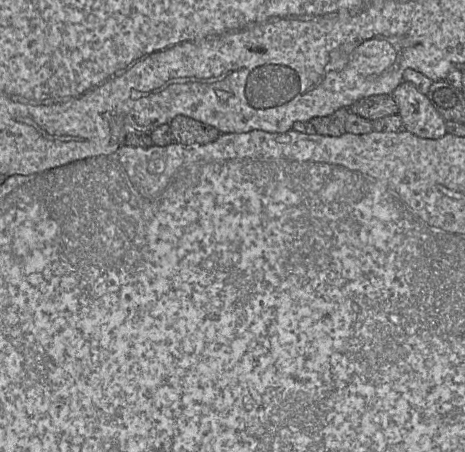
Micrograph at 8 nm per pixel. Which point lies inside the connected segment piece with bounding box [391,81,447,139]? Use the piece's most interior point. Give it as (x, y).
(420, 117)

